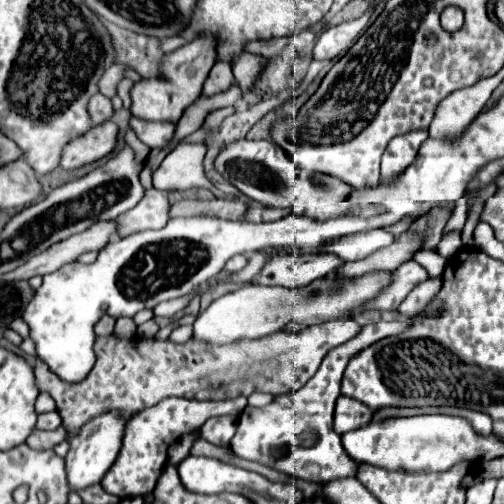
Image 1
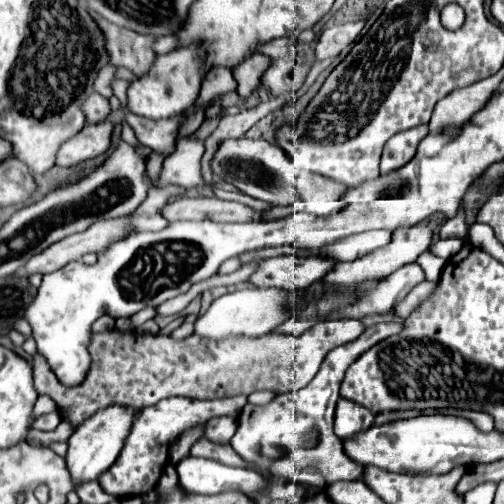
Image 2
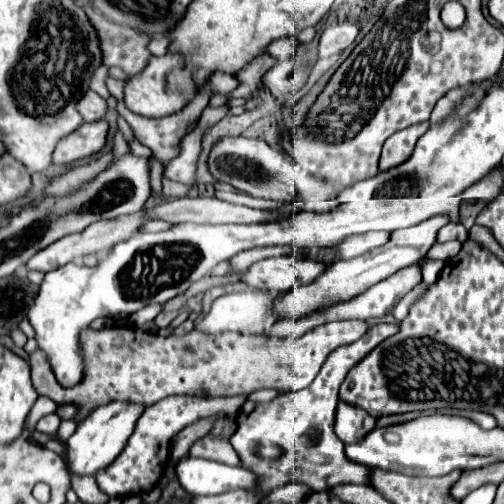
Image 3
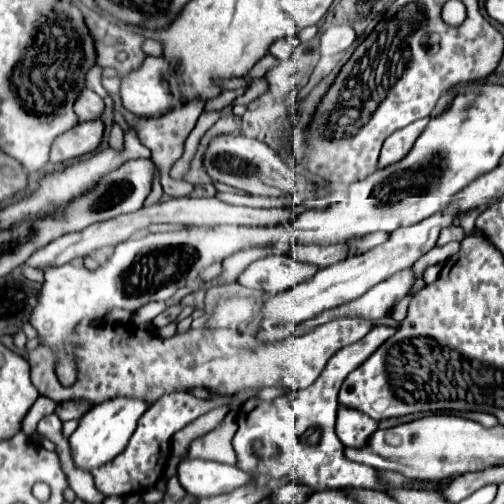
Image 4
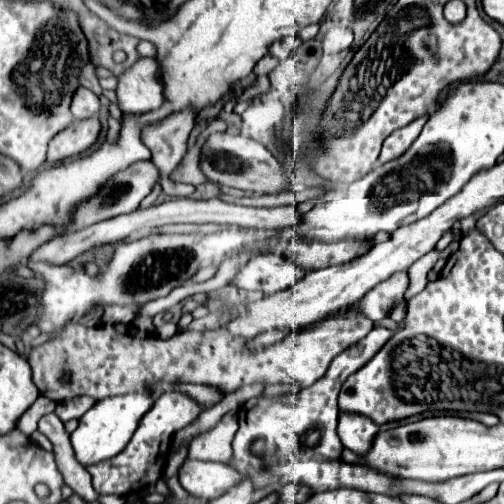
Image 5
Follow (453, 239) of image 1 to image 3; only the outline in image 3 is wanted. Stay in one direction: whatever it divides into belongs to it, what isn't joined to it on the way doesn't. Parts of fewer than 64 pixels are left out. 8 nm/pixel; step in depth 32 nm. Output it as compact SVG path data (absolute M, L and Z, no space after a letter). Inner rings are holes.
M450 240L450 242L444 242L444 244L436 242L436 244L428 250L428 256L430 256L430 258L448 260L448 258L456 256L456 252L460 252L460 248L462 248L462 244L460 244L458 240Z

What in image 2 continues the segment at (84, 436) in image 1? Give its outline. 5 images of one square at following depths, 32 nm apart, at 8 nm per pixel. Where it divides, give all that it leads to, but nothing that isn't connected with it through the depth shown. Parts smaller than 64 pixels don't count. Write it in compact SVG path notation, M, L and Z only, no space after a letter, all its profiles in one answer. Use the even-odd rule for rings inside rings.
M104 408L104 412L92 416L88 424L80 424L80 428L76 428L76 432L68 438L68 454L66 454L66 466L74 486L98 480L114 464L124 446L134 416L136 412L124 412L124 408Z

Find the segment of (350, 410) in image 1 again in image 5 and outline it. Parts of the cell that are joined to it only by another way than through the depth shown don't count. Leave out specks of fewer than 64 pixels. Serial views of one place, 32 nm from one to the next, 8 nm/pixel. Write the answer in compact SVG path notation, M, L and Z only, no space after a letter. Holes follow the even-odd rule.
M340 412L338 434L346 448L354 452L366 452L376 432L378 432L378 424L368 420L368 416L354 414L354 412Z

